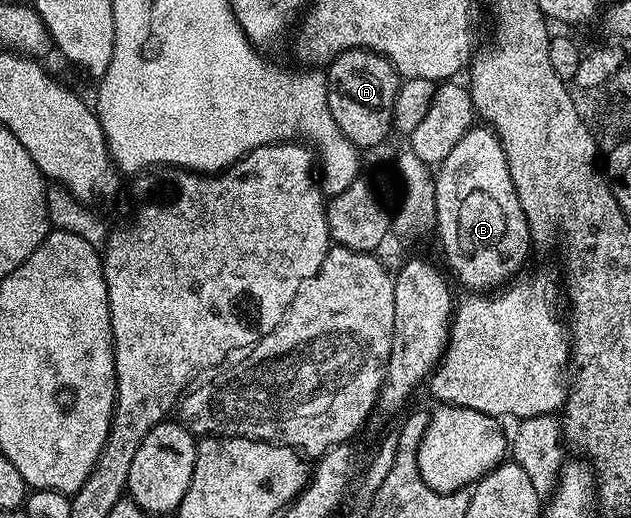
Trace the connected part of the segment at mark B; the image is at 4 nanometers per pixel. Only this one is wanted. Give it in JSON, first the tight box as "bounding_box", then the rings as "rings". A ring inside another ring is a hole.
{"bounding_box":[435,125,532,292],"rings":[[[488,125],[472,126],[436,167],[435,200],[435,230],[441,233],[441,244],[453,269],[452,277],[457,277],[469,292],[504,287],[519,272],[532,238],[507,168],[503,144]]]}

